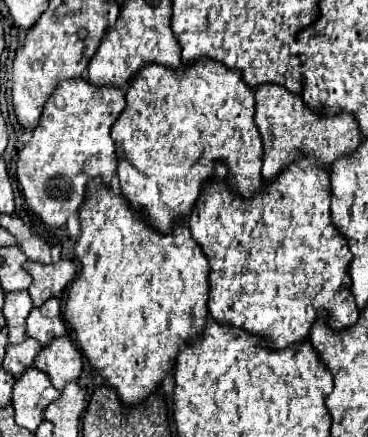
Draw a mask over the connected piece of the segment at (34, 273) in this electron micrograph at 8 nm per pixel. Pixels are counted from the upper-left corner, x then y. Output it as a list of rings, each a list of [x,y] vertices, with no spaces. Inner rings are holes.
[[[27,261],[25,269],[31,273],[33,283],[29,287],[29,295],[33,299],[33,307],[41,307],[51,297],[59,297],[65,287],[75,279],[77,267],[71,261],[57,261],[57,263],[35,263]]]

